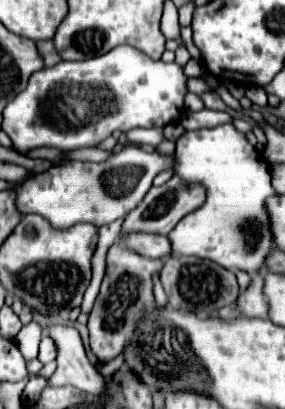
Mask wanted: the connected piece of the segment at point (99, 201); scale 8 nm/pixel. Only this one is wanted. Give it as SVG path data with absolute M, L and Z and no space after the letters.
M122 148L106 162L72 162L68 166L50 166L46 172L36 174L34 178L26 180L18 192L18 210L22 214L40 214L50 220L56 228L70 228L78 222L90 222L94 226L104 226L114 222L116 218L126 216L130 210L134 210L144 194L150 190L152 180L164 172L176 168L176 154L160 154L156 150L142 150L142 148Z

